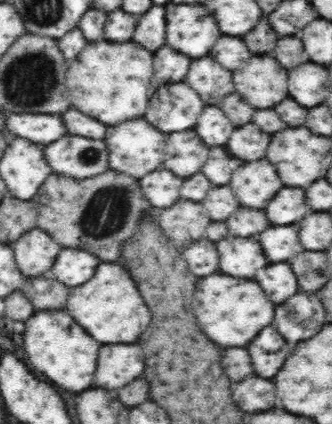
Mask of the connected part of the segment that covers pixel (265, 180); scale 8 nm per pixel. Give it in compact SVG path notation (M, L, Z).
M268 159L250 161L236 169L230 187L244 207L264 209L266 203L280 191L282 183L274 165Z

